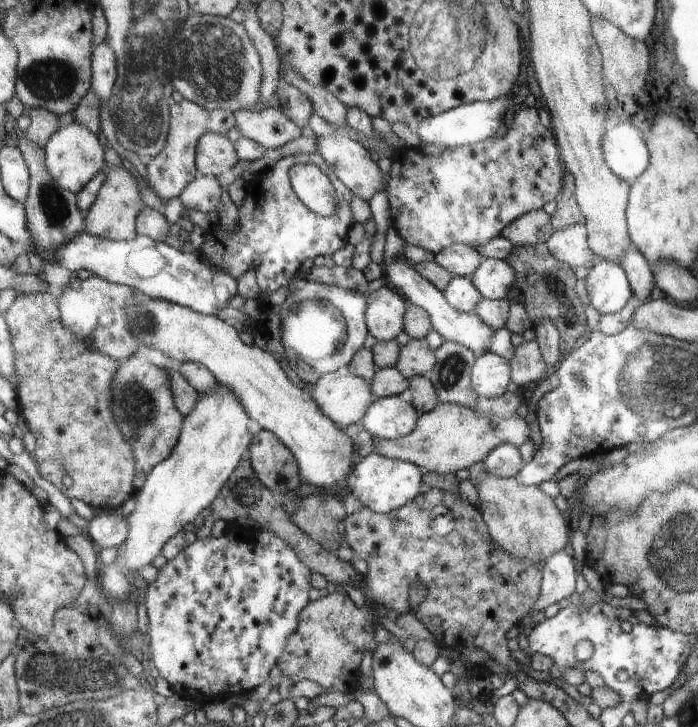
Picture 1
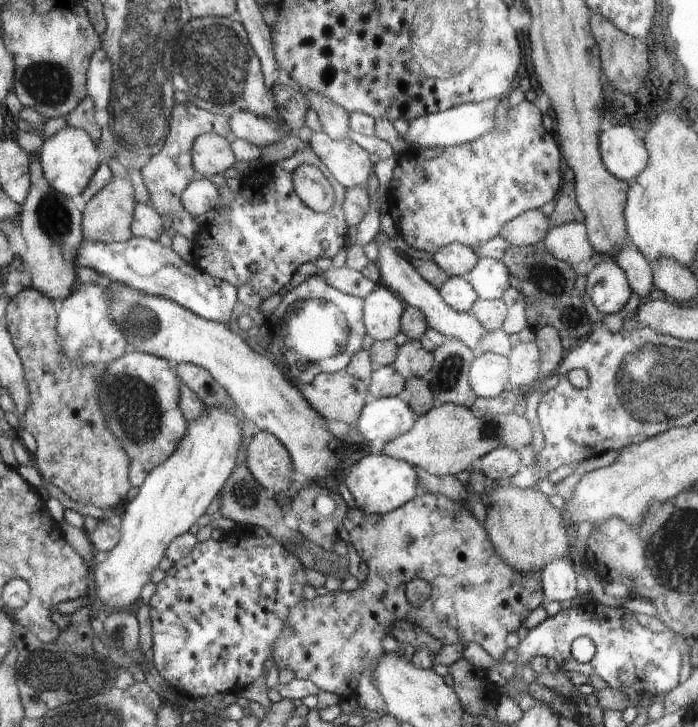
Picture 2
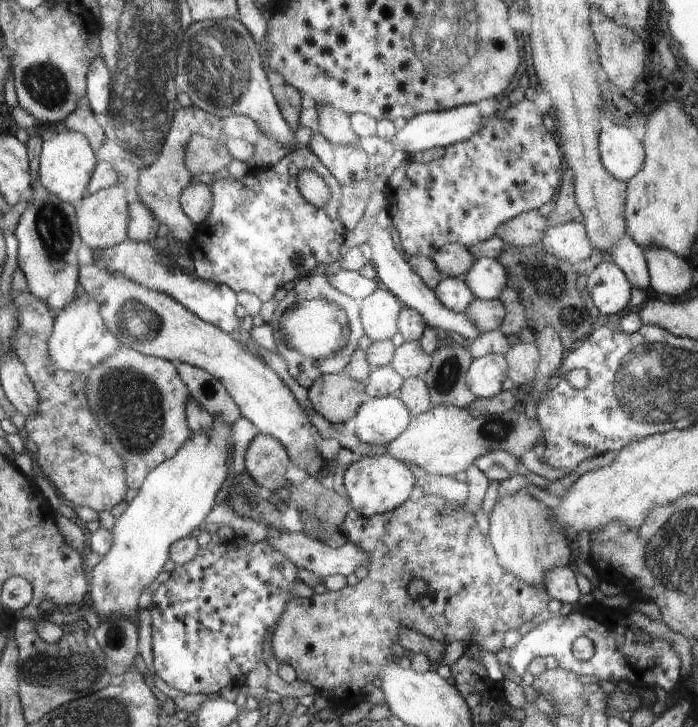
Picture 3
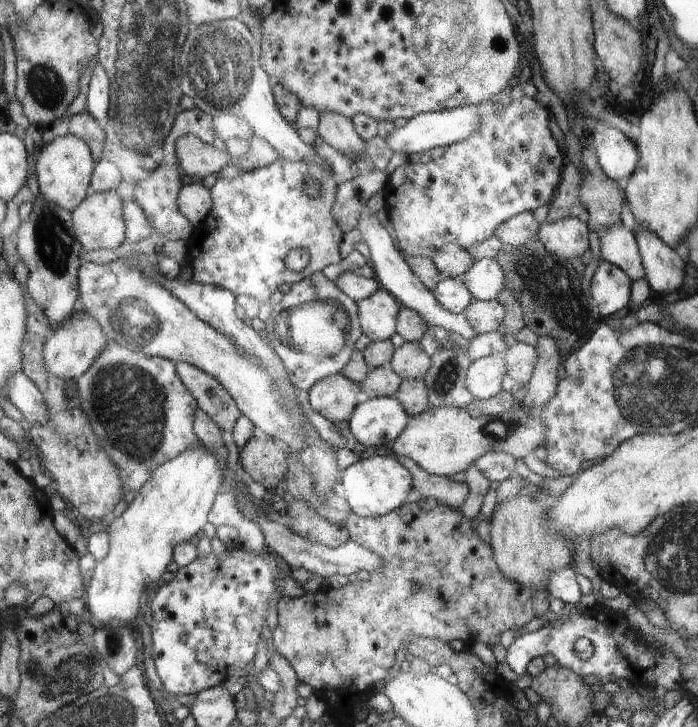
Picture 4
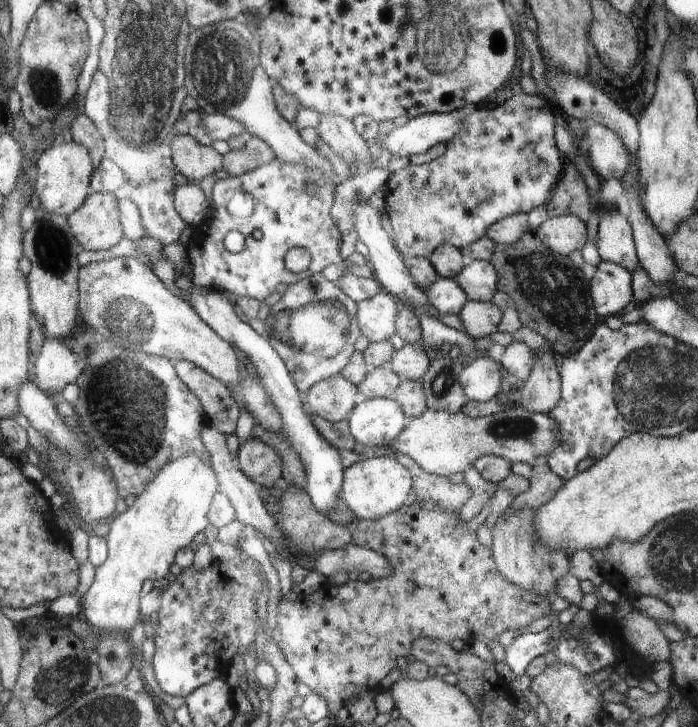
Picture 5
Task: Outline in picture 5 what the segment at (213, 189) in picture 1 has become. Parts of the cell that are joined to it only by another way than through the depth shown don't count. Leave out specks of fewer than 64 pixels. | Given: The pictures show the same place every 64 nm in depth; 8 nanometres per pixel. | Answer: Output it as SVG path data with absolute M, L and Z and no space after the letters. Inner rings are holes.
M188 181L187 184L176 187L174 206L182 220L191 228L206 222L204 218L206 218L206 212L208 212L208 200L206 200L204 192L196 186L196 182Z

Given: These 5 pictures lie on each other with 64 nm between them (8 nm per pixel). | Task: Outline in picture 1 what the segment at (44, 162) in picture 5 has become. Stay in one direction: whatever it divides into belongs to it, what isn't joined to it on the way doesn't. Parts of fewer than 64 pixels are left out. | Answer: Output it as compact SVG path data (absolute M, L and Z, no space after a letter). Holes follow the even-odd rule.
M75 121L62 127L51 136L45 148L48 154L46 158L48 170L66 190L72 190L79 195L84 190L84 186L88 186L102 172L104 160L102 160L100 138L86 124Z

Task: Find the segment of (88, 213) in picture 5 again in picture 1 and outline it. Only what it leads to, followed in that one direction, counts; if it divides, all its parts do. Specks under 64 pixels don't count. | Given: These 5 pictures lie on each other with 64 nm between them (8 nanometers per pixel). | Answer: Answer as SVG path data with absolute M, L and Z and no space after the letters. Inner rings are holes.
M125 164L118 166L110 165L105 170L106 180L100 186L100 194L98 200L92 208L92 212L88 214L85 230L88 230L92 236L100 236L108 240L129 241L136 238L138 234L136 214L143 212L142 202L140 202L140 194L138 194L138 186L132 180L132 176L124 170Z

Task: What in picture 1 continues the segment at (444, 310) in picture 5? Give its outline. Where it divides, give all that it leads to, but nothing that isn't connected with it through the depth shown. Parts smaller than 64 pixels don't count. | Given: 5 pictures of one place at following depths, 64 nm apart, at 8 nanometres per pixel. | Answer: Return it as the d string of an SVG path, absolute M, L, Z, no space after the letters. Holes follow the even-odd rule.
M452 277L443 294L452 308L463 313L474 313L483 299L483 294L468 277Z

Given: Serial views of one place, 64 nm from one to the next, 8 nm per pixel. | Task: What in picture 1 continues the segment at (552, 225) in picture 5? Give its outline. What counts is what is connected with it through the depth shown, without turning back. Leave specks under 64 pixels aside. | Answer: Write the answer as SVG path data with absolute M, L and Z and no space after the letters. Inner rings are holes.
M573 224L553 231L545 243L553 257L571 265L573 269L578 266L590 268L597 259L587 239L586 224Z

